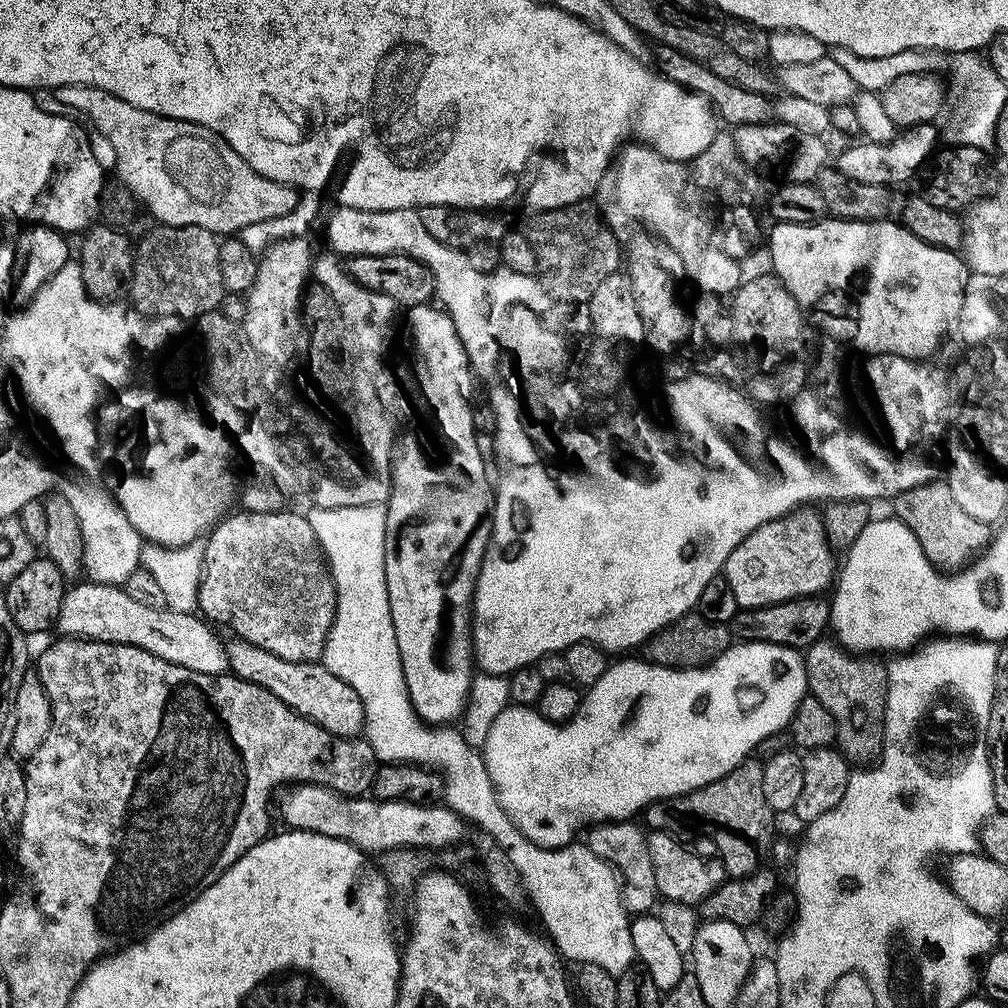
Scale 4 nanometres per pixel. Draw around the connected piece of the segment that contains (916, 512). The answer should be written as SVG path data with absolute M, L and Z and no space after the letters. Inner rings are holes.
M933 478L927 484L914 486L892 497L890 507L891 515L901 520L910 534L914 534L916 545L923 550L928 561L941 570L955 570L969 563L988 546L990 526L965 514L954 502L950 486L943 479Z

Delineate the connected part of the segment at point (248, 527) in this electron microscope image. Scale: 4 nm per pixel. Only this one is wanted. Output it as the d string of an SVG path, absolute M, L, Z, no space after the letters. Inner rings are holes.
M281 508L274 512L236 510L225 515L224 519L207 533L202 545L204 548L204 567L201 570L200 585L197 588L196 608L205 621L211 622L213 625L221 624L222 627L229 628L233 632L231 635L235 639L245 640L246 643L258 646L272 654L277 654L277 656L285 658L287 661L314 662L323 655L325 639L328 637L329 628L333 622L333 614L336 612L336 588L333 586L327 561L322 560L318 536L306 517L298 512L287 510L287 508Z

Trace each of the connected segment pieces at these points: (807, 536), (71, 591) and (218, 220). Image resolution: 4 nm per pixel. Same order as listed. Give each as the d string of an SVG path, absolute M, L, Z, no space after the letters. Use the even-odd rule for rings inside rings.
M797 510L758 526L758 530L742 538L742 542L738 542L738 546L734 546L734 550L726 558L722 578L730 586L741 609L761 608L799 596L819 596L827 593L833 587L834 577L838 572L837 561L832 561L832 556L834 549L828 544L819 515L812 510Z
M78 583L65 591L56 614L54 628L60 631L57 633L61 637L138 646L174 666L186 666L186 670L207 676L219 676L228 668L225 645L220 645L211 632L213 629L199 615L172 612L167 607L142 606L142 602L134 602L134 598L130 598L118 584Z
M67 84L55 89L55 93L58 102L66 102L66 106L88 116L87 123L102 134L106 134L106 138L110 138L110 146L114 146L116 155L115 171L120 172L119 179L140 199L141 204L147 207L149 213L161 225L193 224L217 234L238 234L246 226L254 226L254 222L266 222L270 218L285 216L301 207L301 193L297 189L290 184L274 182L258 174L258 170L251 168L225 140L222 141L222 150L218 152L218 158L222 158L222 164L218 168L220 170L218 180L206 184L210 186L208 190L220 190L220 192L206 190L202 200L192 198L192 202L186 204L170 204L170 200L162 198L160 194L160 182L154 182L154 174L148 174L148 164L154 164L148 162L148 156L158 154L162 128L166 140L176 132L178 120L159 116L150 110L138 110L138 106L130 106L130 102L122 102L122 98L114 98L114 94L99 92L97 88L87 88L85 84Z

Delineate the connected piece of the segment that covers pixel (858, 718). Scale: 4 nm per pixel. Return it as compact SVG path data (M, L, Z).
M821 638L816 643L809 646L803 653L804 670L808 679L808 692L814 698L818 698L818 702L822 702L822 706L826 706L826 710L830 710L831 716L834 718L834 726L836 727L836 743L835 747L843 752L849 761L868 760L879 757L884 747L884 715L886 714L886 694L888 693L888 670L883 663L879 664L879 659L873 658L868 654L857 654L848 651L847 648L841 648L839 644L828 638Z

